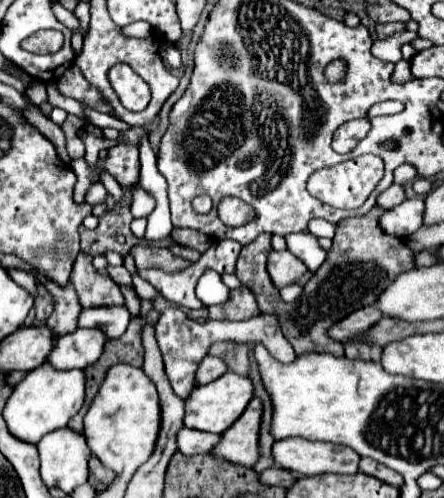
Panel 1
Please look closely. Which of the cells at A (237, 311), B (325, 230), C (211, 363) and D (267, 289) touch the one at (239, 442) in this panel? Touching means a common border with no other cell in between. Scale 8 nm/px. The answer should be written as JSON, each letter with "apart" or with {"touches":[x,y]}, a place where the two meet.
{"A":"apart","B":"apart","C":"apart","D":"apart"}

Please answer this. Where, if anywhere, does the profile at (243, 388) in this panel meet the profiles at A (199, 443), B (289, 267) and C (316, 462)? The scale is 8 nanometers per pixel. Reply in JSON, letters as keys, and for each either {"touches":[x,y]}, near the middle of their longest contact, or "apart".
{"A":{"touches":[202,430]},"B":"apart","C":"apart"}

